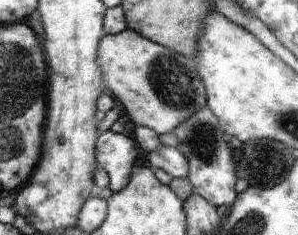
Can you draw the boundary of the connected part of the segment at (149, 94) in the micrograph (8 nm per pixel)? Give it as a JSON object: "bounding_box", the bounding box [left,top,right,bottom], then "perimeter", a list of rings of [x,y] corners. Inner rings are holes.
{"bounding_box":[98,27,207,135],"perimeter":[[[129,27],[102,37],[98,45],[98,64],[102,72],[102,89],[122,105],[121,110],[126,112],[135,126],[150,127],[158,135],[175,131],[183,120],[207,106],[205,82],[199,77],[195,57],[159,45]]]}

